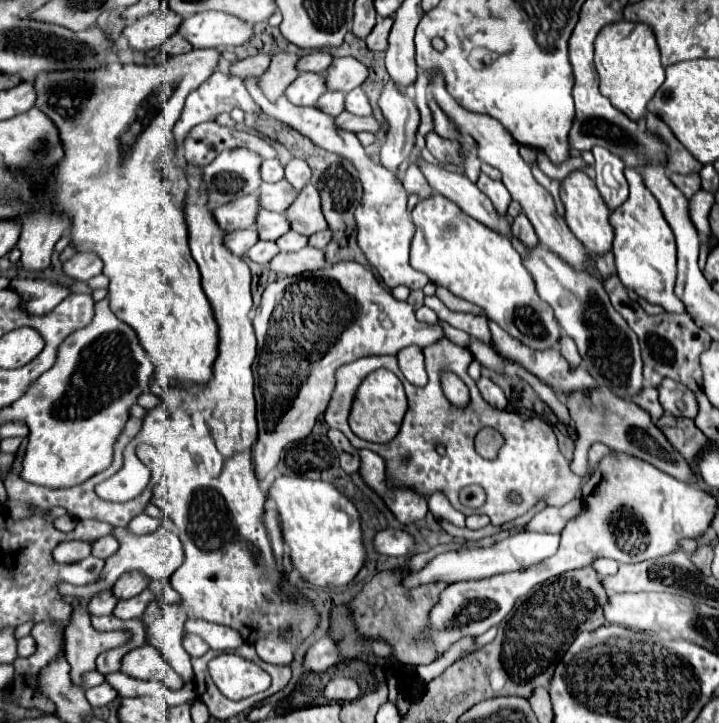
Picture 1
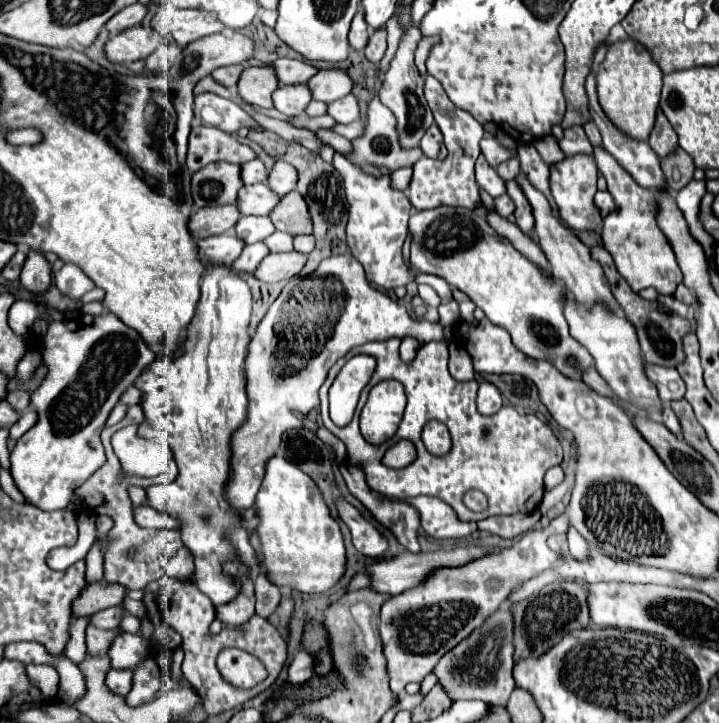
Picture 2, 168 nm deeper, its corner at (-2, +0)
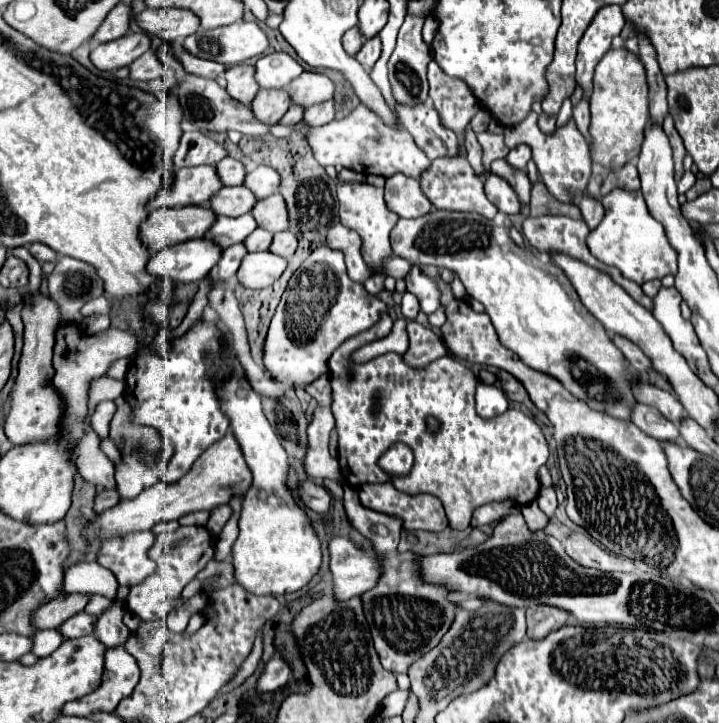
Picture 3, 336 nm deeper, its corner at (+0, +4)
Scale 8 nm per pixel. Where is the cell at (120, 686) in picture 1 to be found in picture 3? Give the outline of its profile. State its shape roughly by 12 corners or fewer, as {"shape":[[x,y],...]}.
{"shape":[[59,629],[37,631],[33,653],[51,655],[65,637]]}

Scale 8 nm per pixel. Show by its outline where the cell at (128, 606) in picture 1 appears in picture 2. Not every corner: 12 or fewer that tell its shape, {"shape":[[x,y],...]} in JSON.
{"shape":[[123,607],[95,613],[89,625],[101,629],[119,629]]}

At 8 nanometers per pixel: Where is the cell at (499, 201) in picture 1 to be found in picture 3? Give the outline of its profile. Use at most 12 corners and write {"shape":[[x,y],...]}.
{"shape":[[471,129],[465,133],[467,159],[481,179],[489,173],[481,161],[483,151]]}

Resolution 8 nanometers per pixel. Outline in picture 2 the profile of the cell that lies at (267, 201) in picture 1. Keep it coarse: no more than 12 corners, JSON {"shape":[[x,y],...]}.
{"shape":[[265,183],[239,189],[241,215],[269,215],[279,197]]}

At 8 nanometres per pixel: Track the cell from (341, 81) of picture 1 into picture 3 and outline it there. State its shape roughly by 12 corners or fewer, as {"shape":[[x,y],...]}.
{"shape":[[303,71],[289,85],[293,103],[305,107],[329,101],[335,93],[327,75]]}

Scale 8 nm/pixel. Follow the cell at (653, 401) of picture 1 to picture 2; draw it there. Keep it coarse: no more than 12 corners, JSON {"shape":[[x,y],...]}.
{"shape":[[669,405],[663,411],[663,423],[671,433],[681,435],[679,419]]}

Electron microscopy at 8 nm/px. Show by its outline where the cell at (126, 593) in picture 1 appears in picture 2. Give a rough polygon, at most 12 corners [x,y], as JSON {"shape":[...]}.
{"shape":[[87,585],[71,603],[71,617],[121,605],[125,587]]}

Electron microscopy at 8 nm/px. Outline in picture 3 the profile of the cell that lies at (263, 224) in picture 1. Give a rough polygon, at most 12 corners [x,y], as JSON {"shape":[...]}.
{"shape":[[217,217],[209,237],[223,247],[243,243],[257,229],[255,217]]}

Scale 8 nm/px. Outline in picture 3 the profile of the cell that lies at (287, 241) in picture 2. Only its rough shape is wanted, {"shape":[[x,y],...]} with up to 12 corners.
{"shape":[[257,229],[249,235],[249,251],[265,251],[271,247],[273,233]]}

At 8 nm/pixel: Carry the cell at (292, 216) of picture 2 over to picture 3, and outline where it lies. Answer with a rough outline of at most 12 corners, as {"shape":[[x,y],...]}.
{"shape":[[273,193],[253,207],[261,229],[285,231],[289,213],[283,195]]}

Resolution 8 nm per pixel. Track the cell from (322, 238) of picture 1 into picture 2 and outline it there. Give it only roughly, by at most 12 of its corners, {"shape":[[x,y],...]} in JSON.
{"shape":[[311,235],[293,237],[295,251],[307,255],[315,247]]}

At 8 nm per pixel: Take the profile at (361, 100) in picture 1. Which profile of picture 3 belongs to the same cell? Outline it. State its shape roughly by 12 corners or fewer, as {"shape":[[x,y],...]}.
{"shape":[[335,101],[313,105],[305,111],[309,127],[327,125],[335,119]]}

